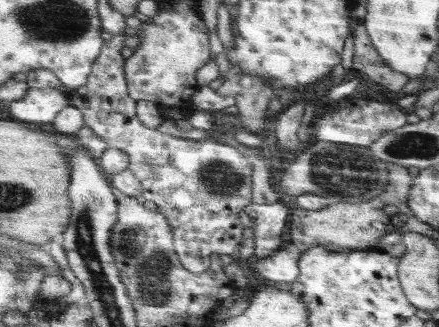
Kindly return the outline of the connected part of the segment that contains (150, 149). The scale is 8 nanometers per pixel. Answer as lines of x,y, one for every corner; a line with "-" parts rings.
112,35
112,39
105,41
104,48
99,58
92,66
91,75
83,88
68,89
55,77
55,73
47,68
29,70
27,84
31,88
51,88
62,90
65,96
69,96
69,102
75,108
83,112
84,126
91,128
96,136
101,136
107,146
119,148
125,151
129,158
129,169
139,179
143,192
142,201
151,200
157,204
157,212
165,216
171,230
173,230
174,249
181,261
181,265
192,273
200,273
210,266
210,256
228,254
236,256
237,248
243,238
245,227
239,219
239,212
243,212
252,200
252,172
251,162
235,147
227,143
220,143
213,138
203,138
200,141
175,137
145,127
135,113
136,101
128,94
127,78
124,77
124,64
127,60
121,55
125,46
127,35

